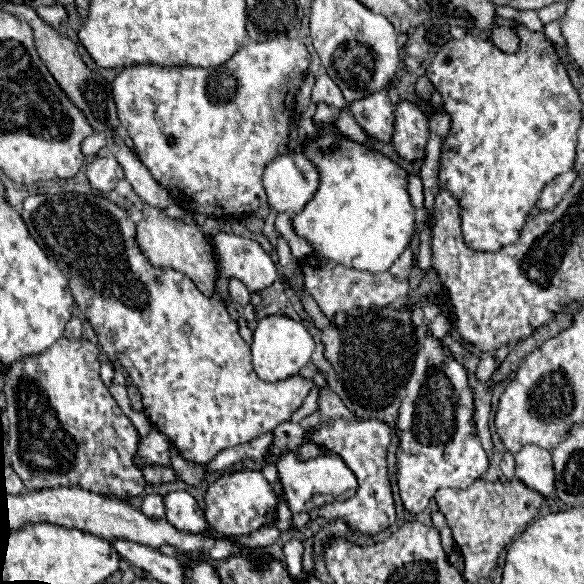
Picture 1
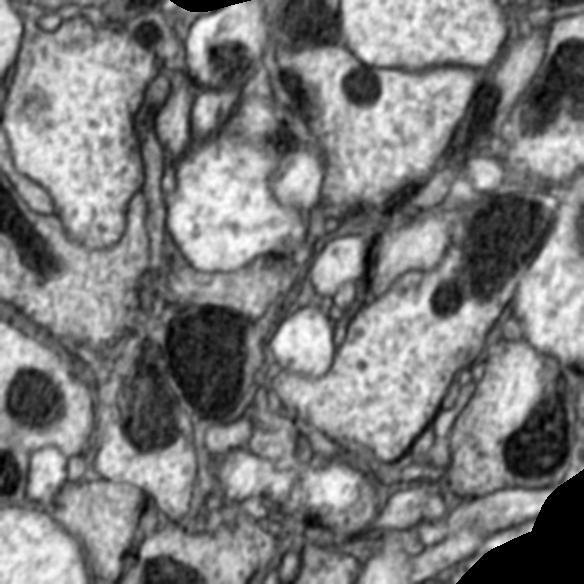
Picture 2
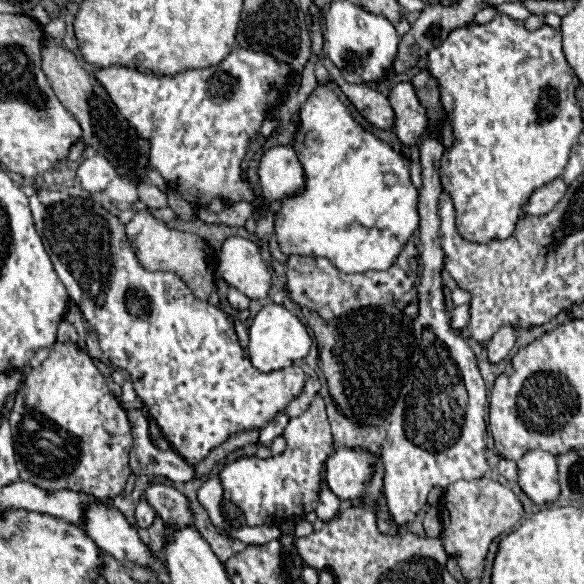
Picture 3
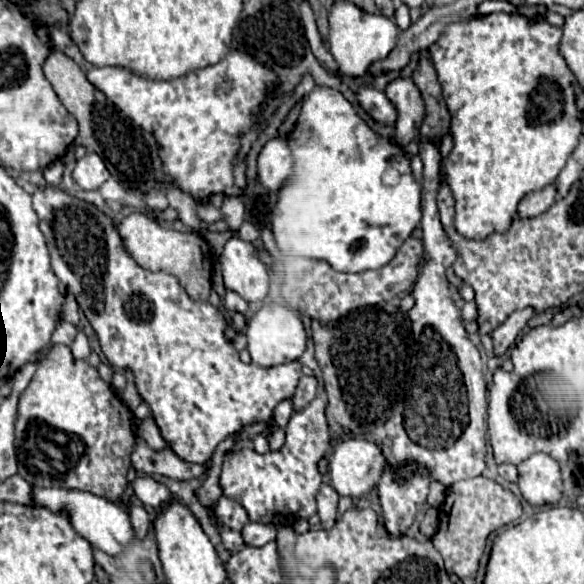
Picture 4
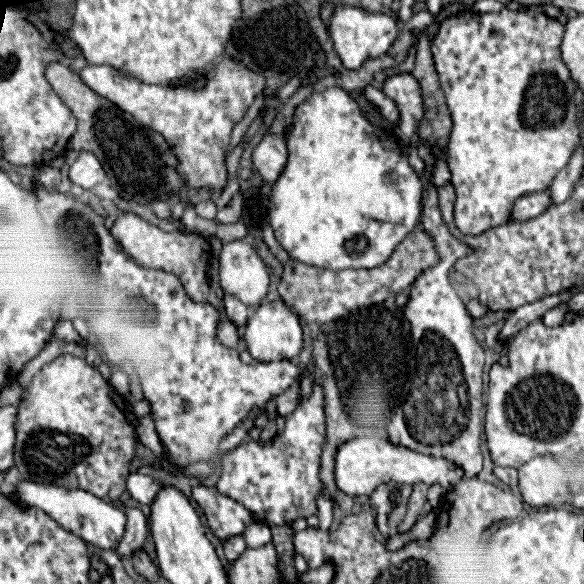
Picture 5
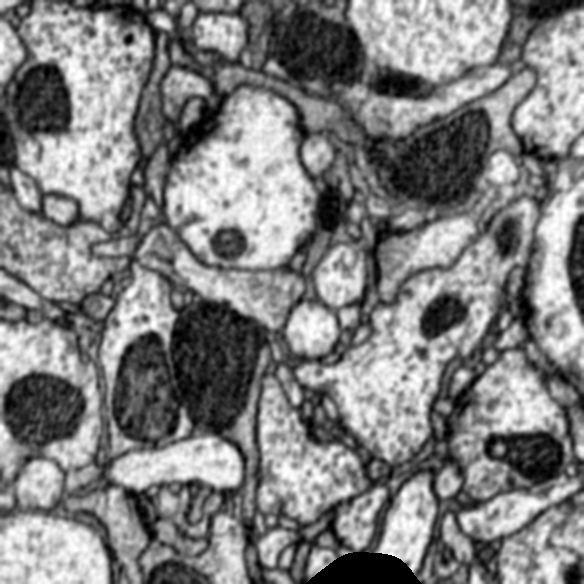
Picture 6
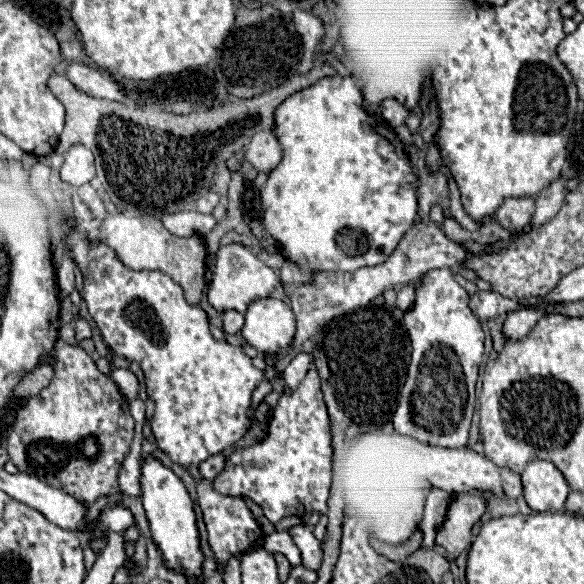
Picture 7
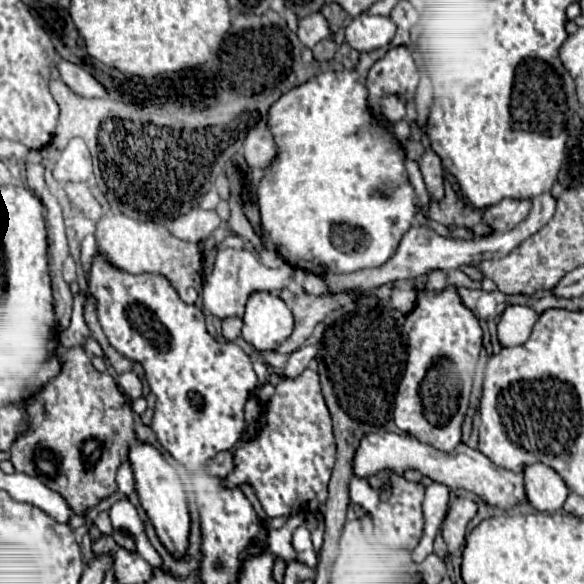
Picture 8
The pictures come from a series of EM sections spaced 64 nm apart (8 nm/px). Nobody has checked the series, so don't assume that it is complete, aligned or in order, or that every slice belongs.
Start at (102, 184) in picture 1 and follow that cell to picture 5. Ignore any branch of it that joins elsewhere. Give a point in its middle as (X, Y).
(87, 172)

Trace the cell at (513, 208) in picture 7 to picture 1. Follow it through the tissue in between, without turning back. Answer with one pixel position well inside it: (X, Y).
(556, 191)

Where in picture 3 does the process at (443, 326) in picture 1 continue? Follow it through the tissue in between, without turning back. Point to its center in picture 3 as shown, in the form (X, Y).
(459, 317)

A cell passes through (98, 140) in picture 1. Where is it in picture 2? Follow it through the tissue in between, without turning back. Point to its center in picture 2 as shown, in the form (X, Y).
(496, 145)

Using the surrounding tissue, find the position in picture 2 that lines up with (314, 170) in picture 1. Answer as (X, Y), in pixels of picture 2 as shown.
(269, 170)

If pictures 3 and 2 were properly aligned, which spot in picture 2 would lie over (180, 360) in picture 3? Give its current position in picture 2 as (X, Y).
(403, 360)

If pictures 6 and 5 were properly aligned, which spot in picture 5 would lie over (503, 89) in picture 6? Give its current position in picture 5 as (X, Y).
(80, 89)

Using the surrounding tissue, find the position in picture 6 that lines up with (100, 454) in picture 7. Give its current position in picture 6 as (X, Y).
(483, 454)

